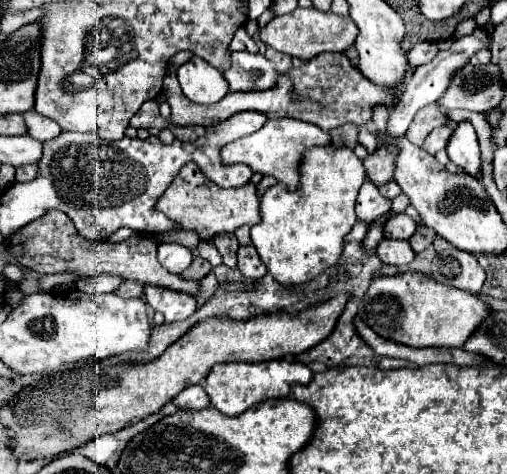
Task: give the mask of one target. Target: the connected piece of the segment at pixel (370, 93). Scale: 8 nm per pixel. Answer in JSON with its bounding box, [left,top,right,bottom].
[163,53,393,131]

